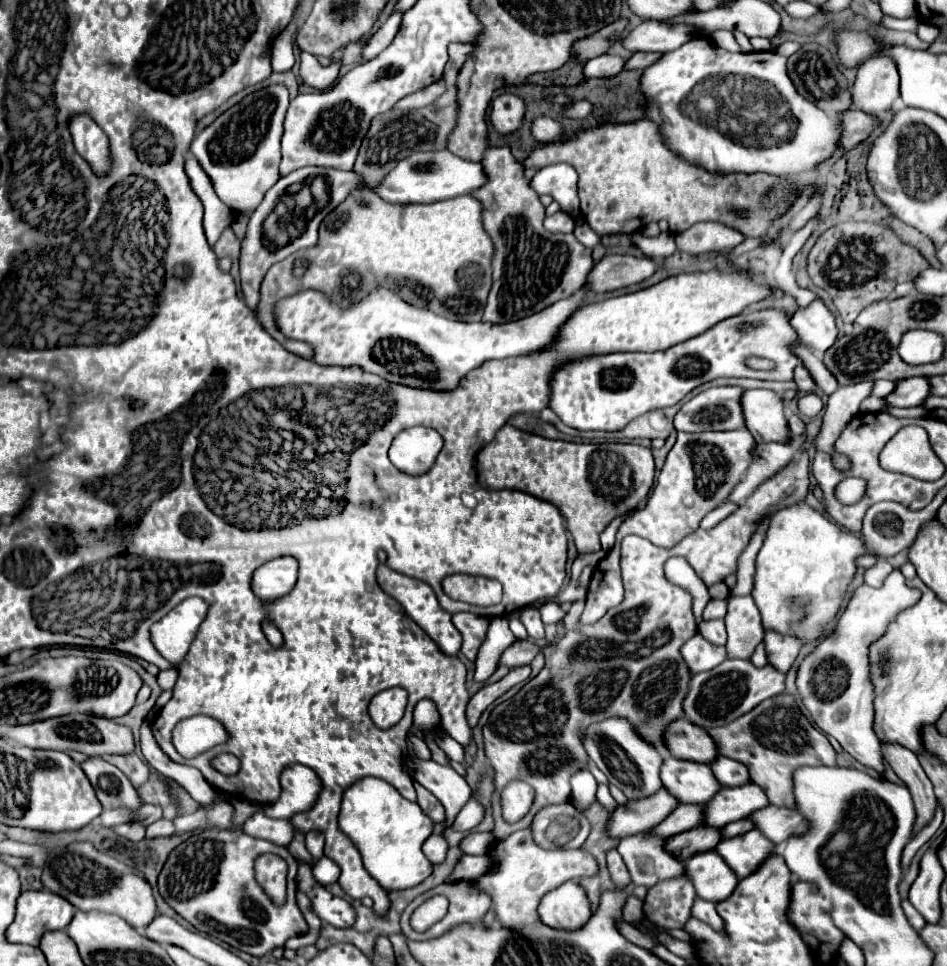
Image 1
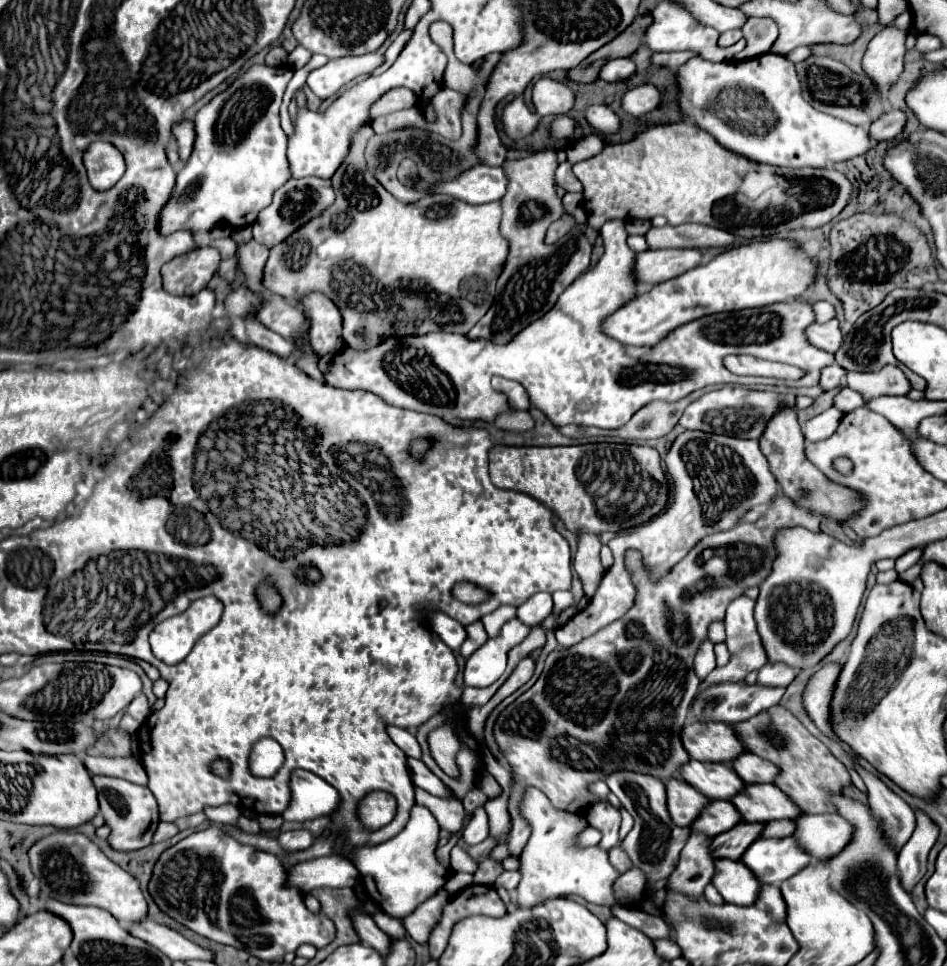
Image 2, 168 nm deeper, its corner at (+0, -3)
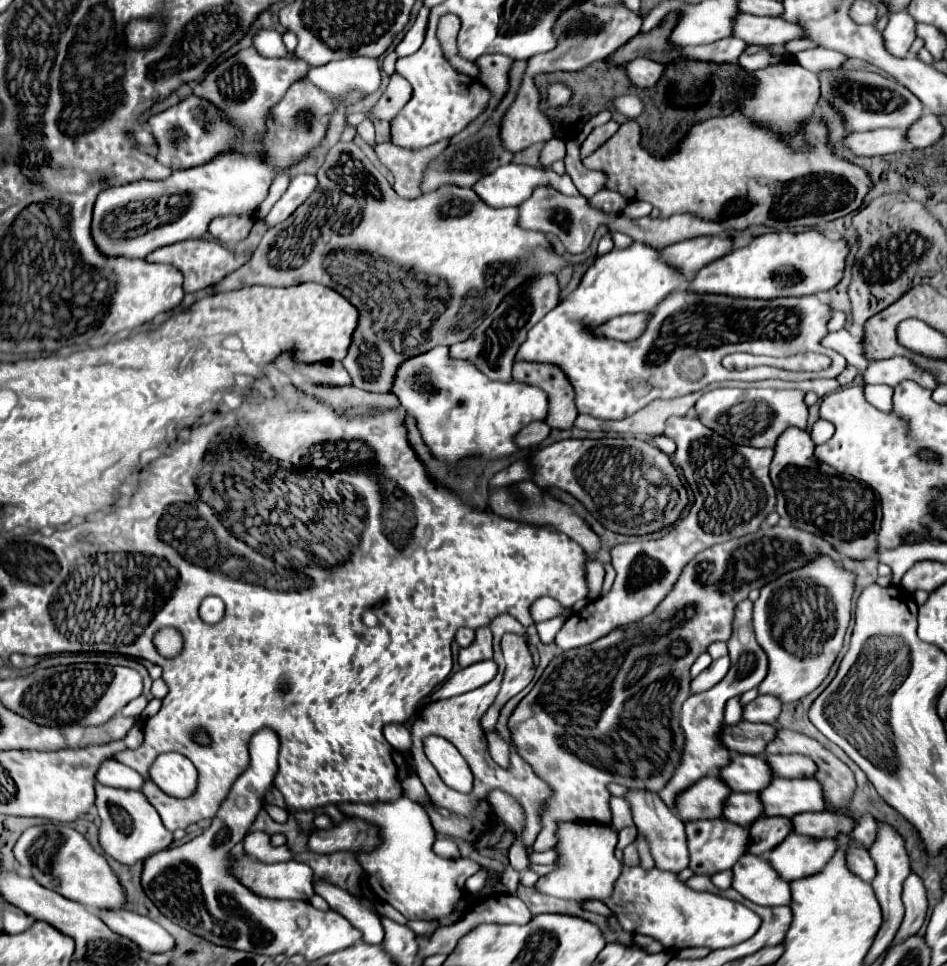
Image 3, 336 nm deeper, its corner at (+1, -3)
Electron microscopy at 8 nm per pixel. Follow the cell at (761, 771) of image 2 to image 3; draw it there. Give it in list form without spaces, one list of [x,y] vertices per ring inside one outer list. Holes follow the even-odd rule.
[[[766,755],[768,763],[772,763],[774,773],[778,777],[814,777],[818,767],[810,757],[804,755]]]

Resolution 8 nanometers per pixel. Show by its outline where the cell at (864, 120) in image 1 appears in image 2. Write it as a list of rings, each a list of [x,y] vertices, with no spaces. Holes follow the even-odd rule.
[[[891,109],[885,115],[881,115],[877,121],[871,123],[869,137],[873,141],[889,141],[897,133],[901,133],[903,125],[905,125],[905,113],[897,111],[897,109]]]

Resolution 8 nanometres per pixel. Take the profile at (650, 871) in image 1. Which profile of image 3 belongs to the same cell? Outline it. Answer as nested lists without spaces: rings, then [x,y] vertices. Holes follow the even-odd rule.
[[[630,791],[626,799],[632,805],[632,815],[634,815],[638,833],[644,835],[650,843],[650,851],[656,861],[656,867],[664,871],[674,871],[674,873],[680,873],[682,869],[686,869],[690,863],[690,857],[688,857],[688,847],[686,847],[684,823],[674,815],[674,811],[670,811],[662,803],[662,799],[650,791]]]

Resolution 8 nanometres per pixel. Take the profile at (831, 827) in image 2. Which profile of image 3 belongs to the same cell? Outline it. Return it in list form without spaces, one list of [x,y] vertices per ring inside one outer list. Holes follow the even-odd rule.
[[[838,837],[836,841],[840,845],[848,843],[848,847],[852,847],[852,851],[848,851],[848,867],[850,867],[850,871],[854,871],[854,875],[858,875],[864,881],[872,881],[876,877],[876,865],[874,865],[870,853],[864,851],[862,847],[856,847],[852,843],[852,837]]]

